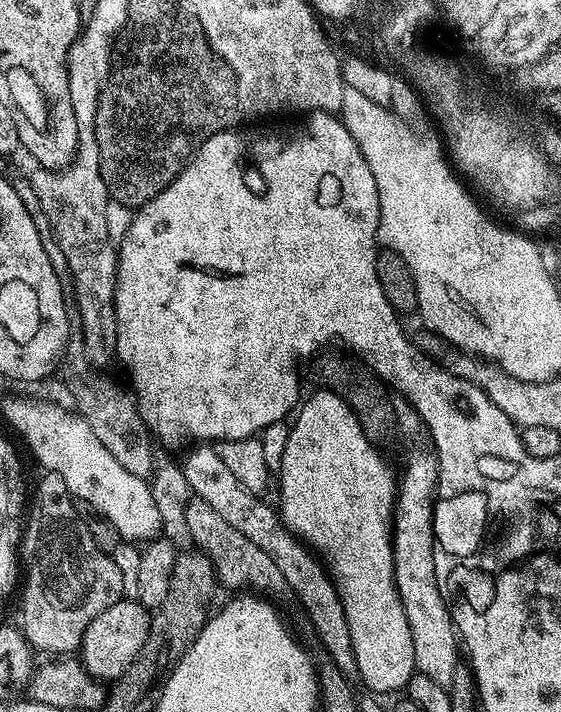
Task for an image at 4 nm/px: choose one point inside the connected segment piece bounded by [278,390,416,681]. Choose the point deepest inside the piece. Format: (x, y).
(337, 494)

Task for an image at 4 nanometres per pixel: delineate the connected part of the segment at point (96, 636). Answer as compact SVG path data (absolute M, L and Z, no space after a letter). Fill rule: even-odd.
M122 598L114 602L90 626L86 626L84 637L78 649L79 659L91 675L101 682L115 682L119 676L130 670L130 662L138 658L138 650L148 637L150 630L150 612L135 598Z

